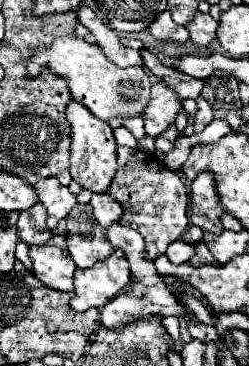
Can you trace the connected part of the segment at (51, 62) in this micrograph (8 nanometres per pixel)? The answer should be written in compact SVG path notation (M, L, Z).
M77 36L55 38L53 44L37 50L27 62L27 78L37 78L43 68L55 76L65 78L73 100L81 102L101 120L109 120L111 116L141 116L149 102L151 80L143 68L119 68L105 58L99 46L89 44Z

